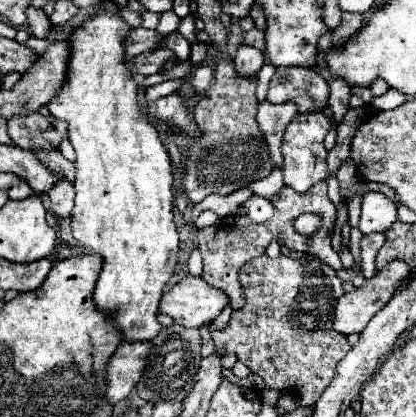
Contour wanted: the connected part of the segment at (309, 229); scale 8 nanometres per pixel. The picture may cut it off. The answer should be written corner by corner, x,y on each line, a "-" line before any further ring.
301,214
299,218
295,218
293,224
299,234
313,234
317,230
317,226
321,224
321,216
319,214

